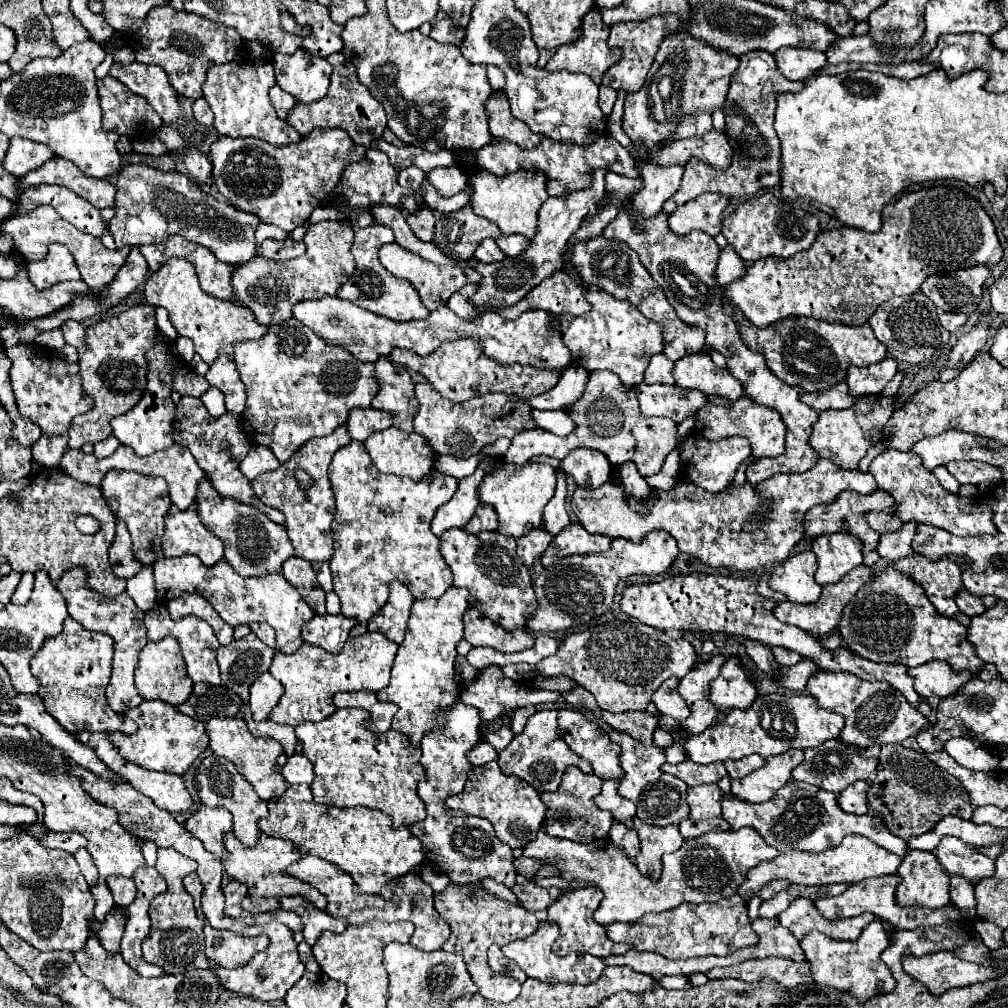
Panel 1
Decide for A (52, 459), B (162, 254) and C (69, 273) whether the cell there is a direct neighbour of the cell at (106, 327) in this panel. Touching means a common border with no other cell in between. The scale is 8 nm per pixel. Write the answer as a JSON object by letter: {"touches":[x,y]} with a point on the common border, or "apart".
{"A":{"touches":[67,441]},"B":"apart","C":"apart"}

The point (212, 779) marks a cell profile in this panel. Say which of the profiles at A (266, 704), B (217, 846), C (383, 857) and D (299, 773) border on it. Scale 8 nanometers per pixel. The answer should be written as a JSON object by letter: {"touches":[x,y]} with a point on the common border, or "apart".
{"A":"apart","B":{"touches":[226,809]},"C":{"touches":[263,817]},"D":"apart"}

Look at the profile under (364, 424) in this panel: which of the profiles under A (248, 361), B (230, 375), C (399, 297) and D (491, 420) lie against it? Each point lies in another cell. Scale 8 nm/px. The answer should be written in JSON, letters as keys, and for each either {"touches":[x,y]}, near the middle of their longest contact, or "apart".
{"A":{"touches":[354,408]},"B":"apart","C":"apart","D":"apart"}

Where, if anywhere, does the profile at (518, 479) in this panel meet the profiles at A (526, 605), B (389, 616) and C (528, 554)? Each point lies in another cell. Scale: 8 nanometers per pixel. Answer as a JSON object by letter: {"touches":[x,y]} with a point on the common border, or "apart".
{"A":{"touches":[506,535]},"B":"apart","C":{"touches":[528,532]}}

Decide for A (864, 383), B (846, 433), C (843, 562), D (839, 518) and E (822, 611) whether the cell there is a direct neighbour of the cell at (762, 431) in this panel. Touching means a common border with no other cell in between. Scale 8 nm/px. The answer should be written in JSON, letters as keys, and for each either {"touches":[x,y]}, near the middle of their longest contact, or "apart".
{"A":"apart","B":"apart","C":"apart","D":"apart","E":"apart"}

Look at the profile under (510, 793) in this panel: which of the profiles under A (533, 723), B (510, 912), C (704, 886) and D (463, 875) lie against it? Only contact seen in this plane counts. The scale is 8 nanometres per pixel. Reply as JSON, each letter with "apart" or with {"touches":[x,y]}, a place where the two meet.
{"A":{"touches":[517,777]},"B":"apart","C":{"touches":[535,837]},"D":{"touches":[495,832]}}

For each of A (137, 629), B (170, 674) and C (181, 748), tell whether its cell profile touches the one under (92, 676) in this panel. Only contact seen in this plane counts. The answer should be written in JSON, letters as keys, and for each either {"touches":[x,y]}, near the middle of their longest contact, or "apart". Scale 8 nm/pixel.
{"A":{"touches":[111,659]},"B":"apart","C":{"touches":[123,731]}}

